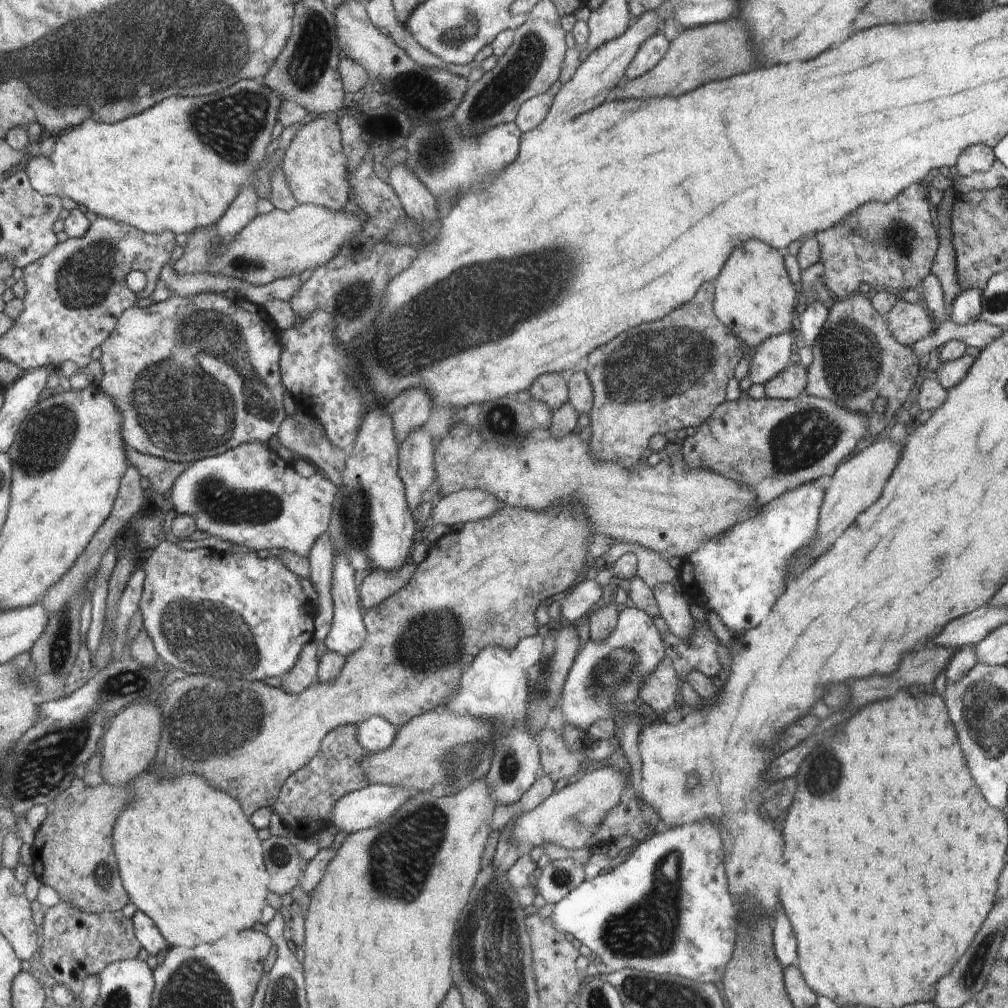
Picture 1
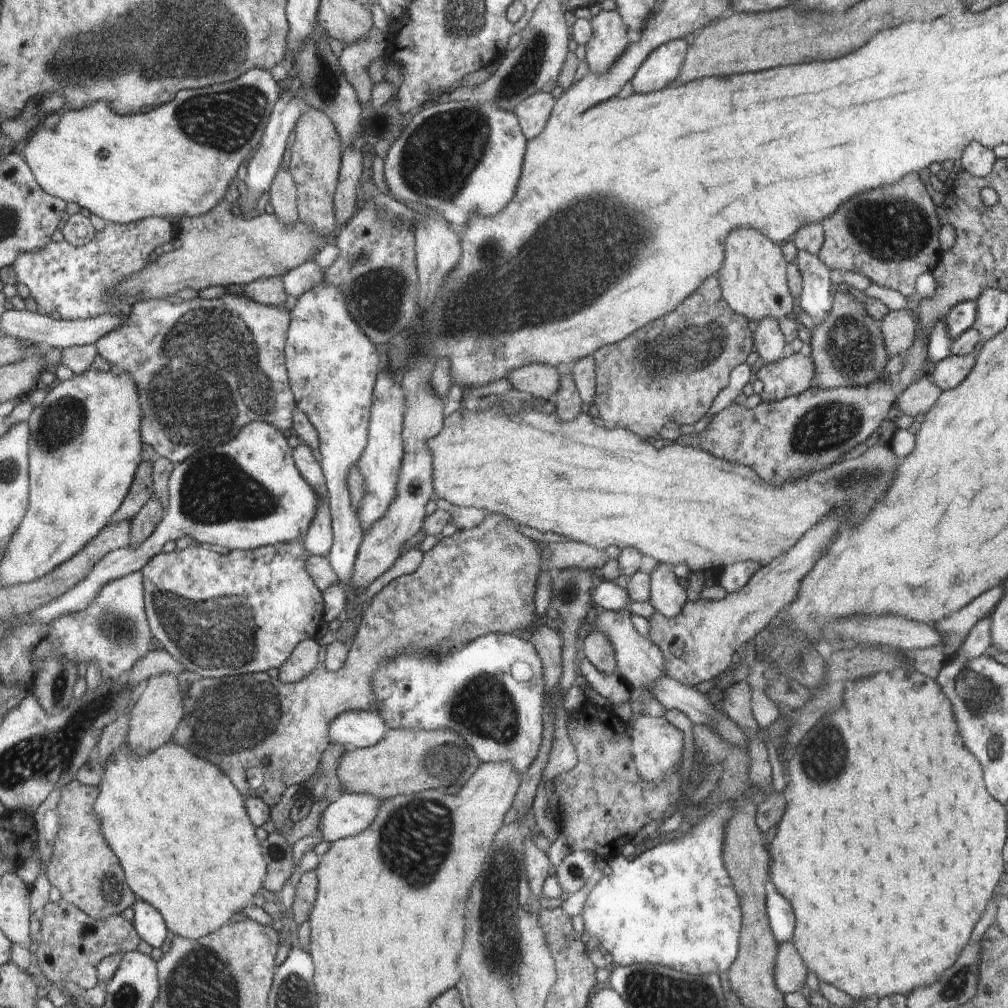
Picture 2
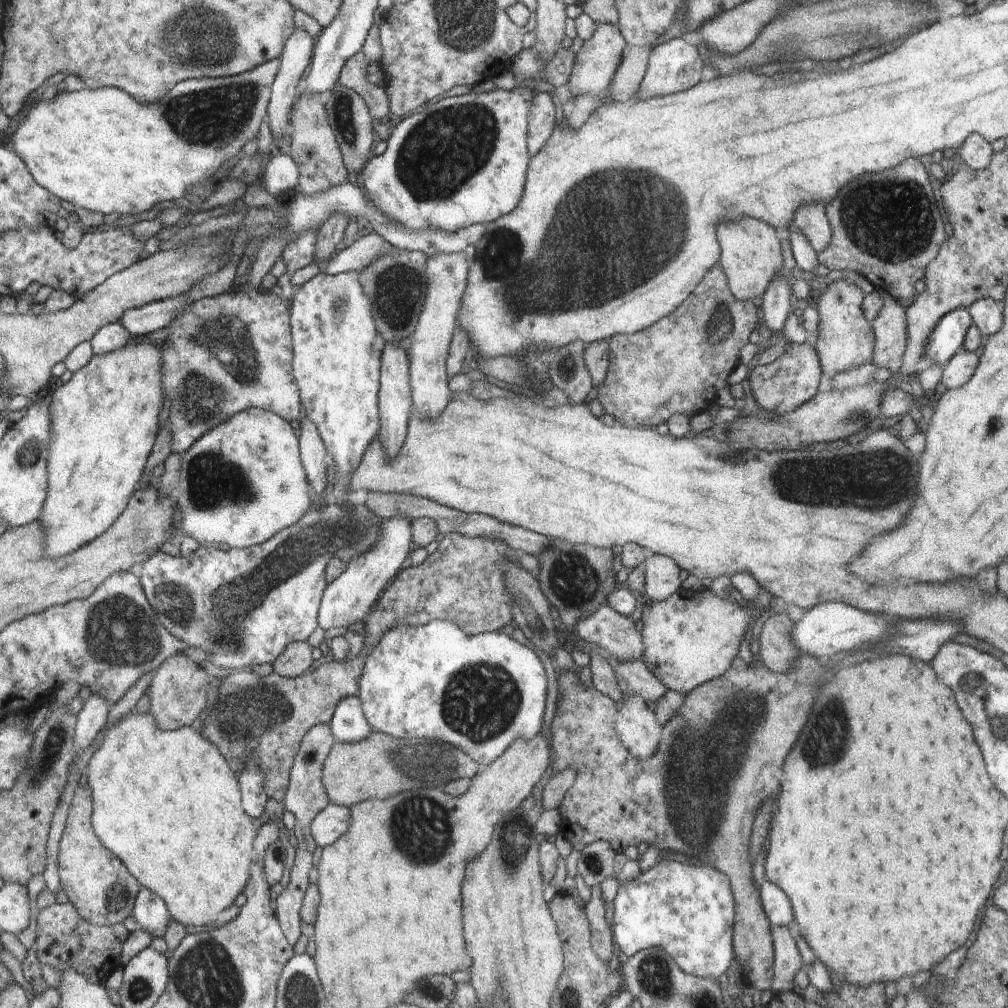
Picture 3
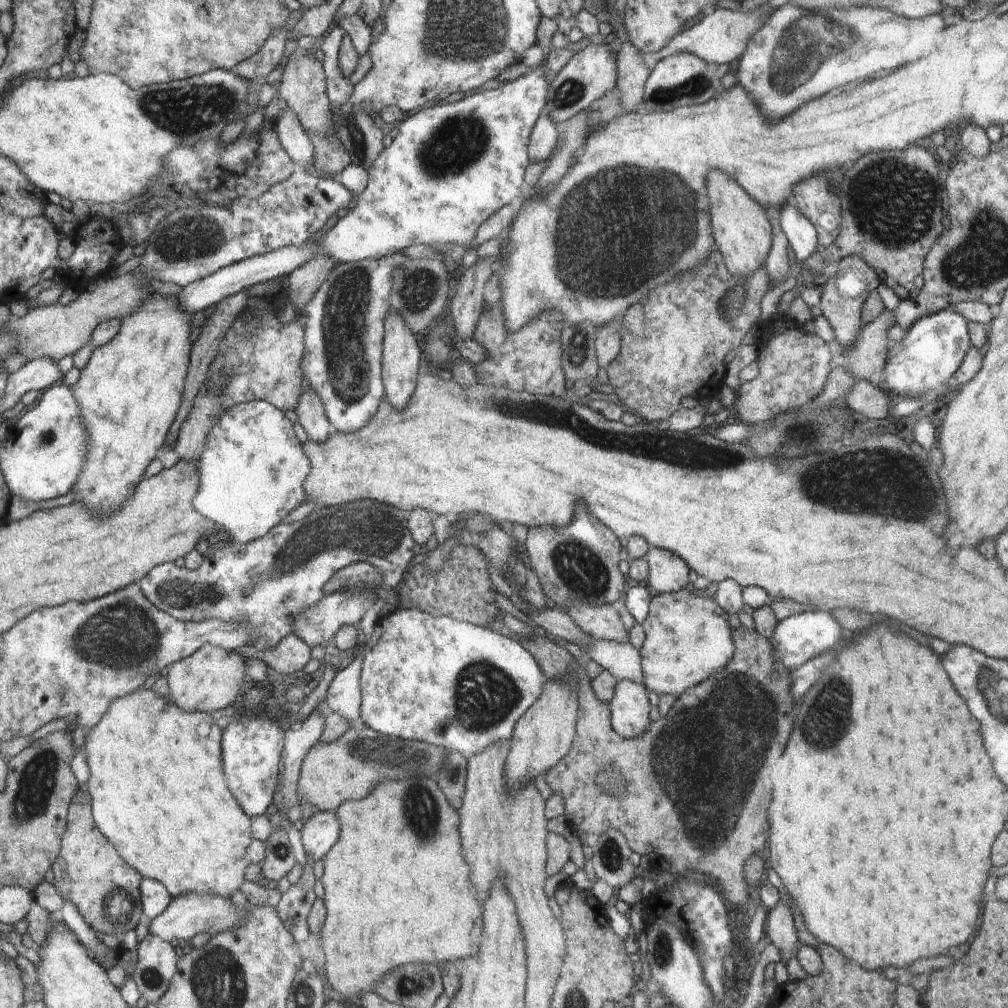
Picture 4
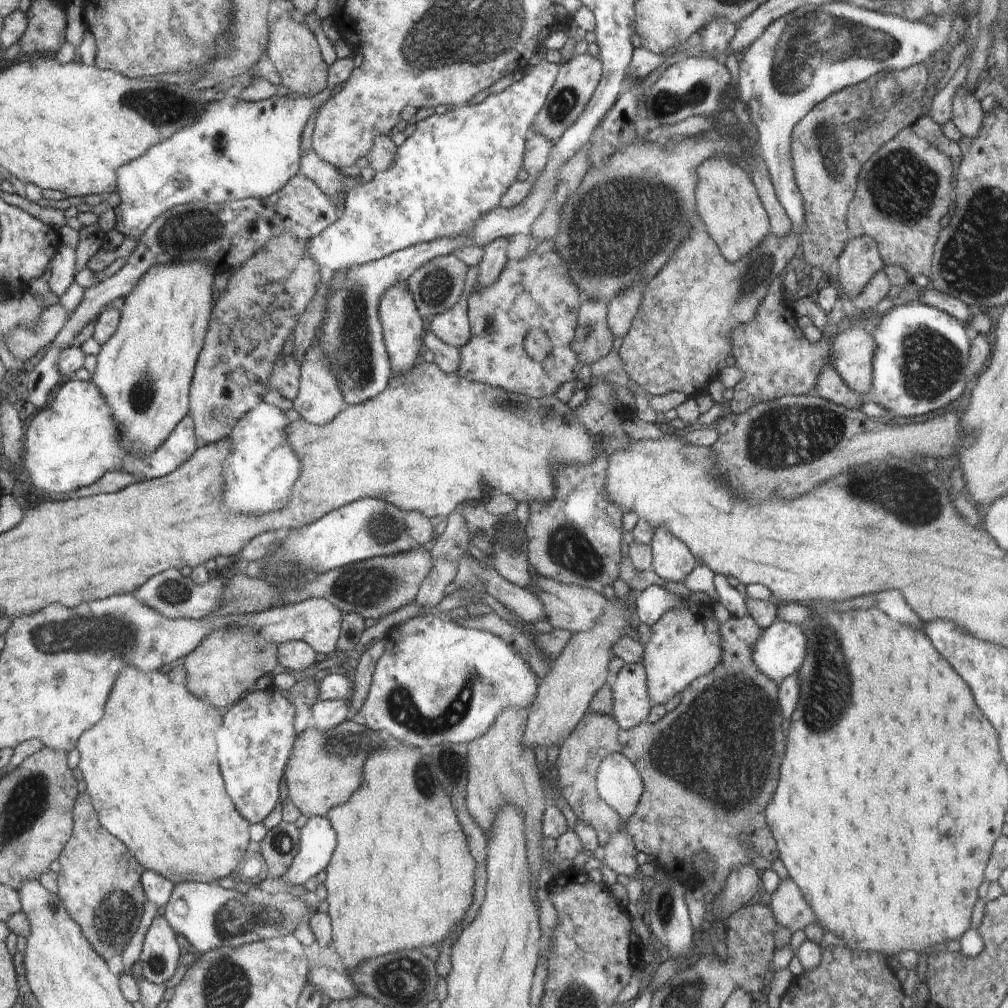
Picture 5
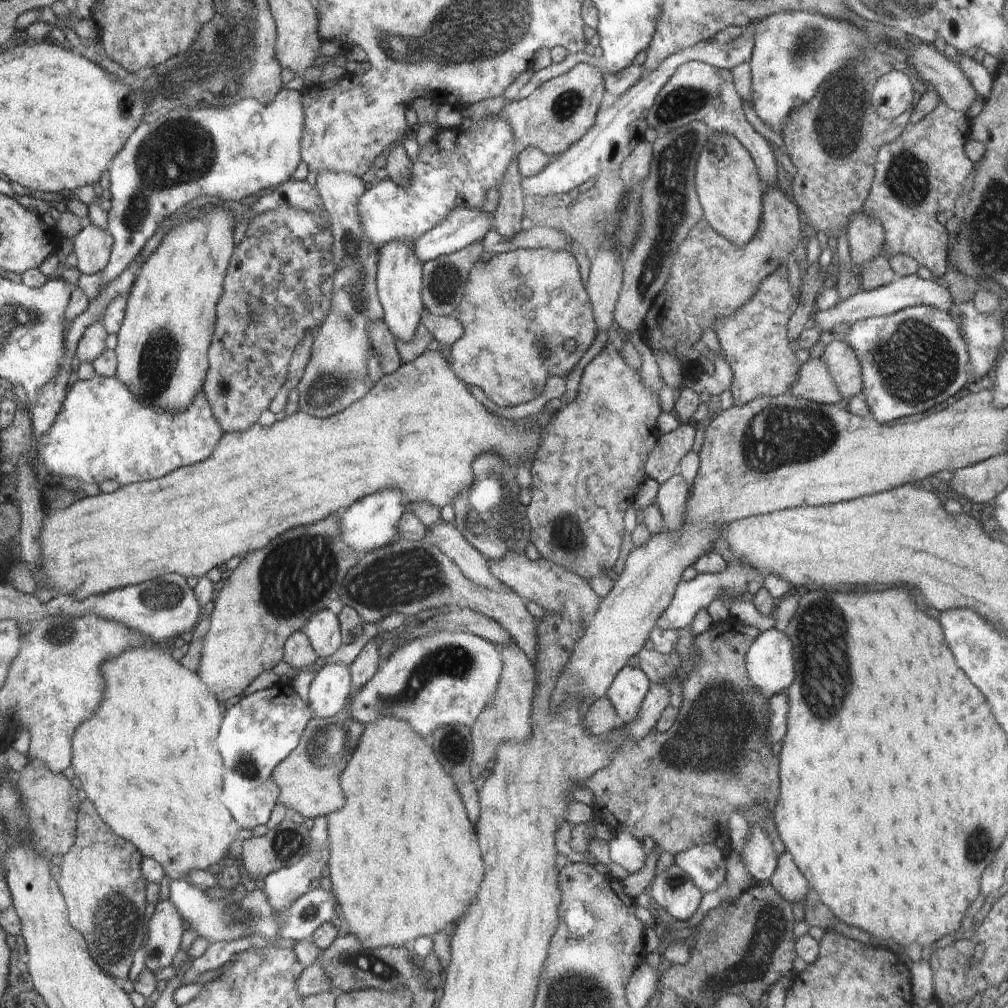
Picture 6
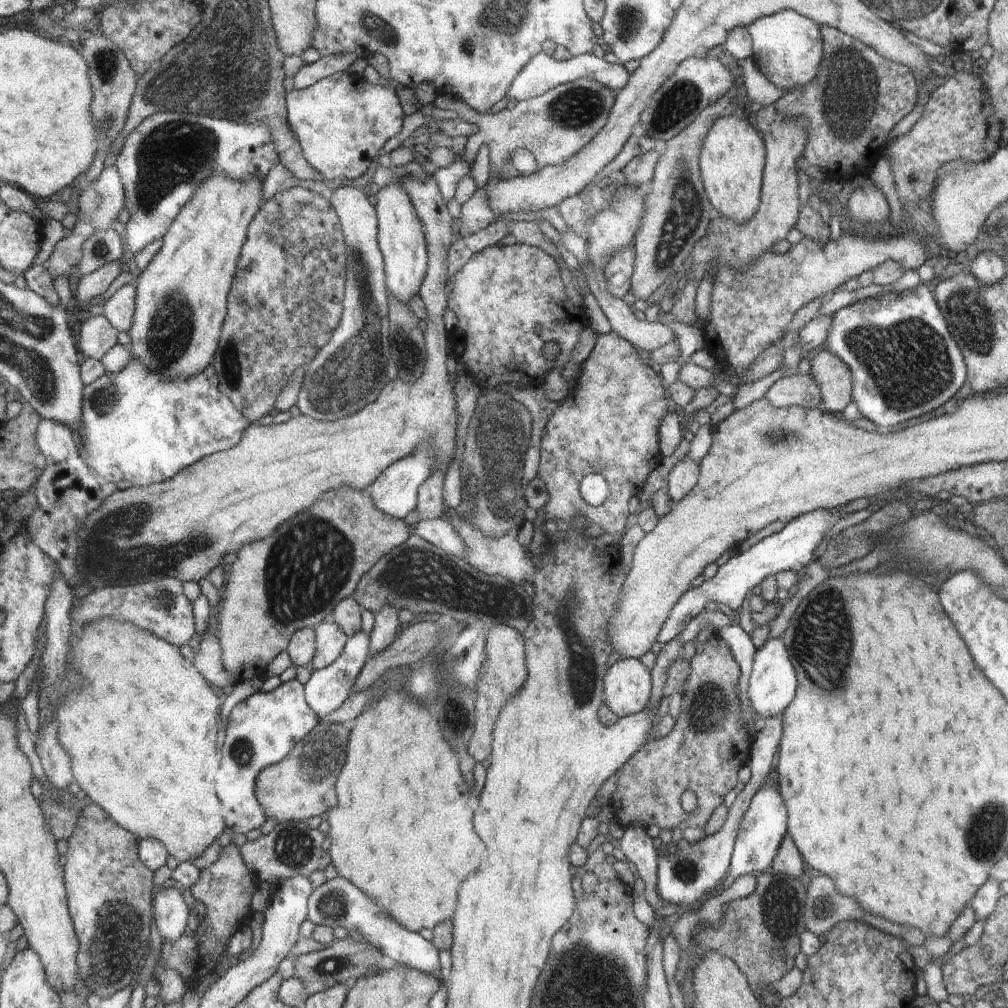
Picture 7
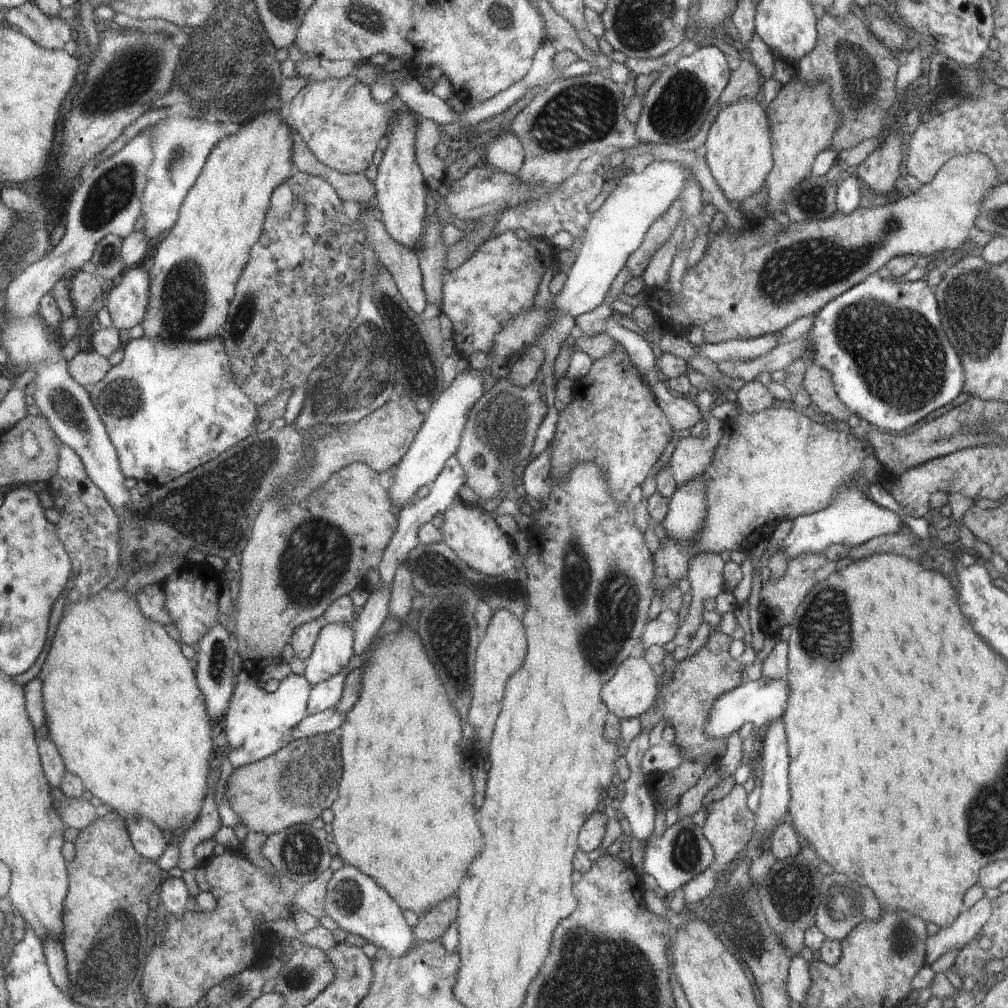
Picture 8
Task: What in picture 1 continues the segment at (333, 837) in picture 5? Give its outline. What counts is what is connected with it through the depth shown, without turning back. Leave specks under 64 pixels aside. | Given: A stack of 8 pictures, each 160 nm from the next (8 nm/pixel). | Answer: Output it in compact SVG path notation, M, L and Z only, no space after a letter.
M369 784L339 799L332 810L333 825L350 834L386 822L415 792L404 787Z

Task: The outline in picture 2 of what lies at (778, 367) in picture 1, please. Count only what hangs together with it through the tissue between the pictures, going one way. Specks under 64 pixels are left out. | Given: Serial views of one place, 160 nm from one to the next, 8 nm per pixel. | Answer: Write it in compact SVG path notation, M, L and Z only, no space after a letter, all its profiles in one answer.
M767 318L757 323L756 353L759 355L759 364L768 366L772 362L782 360L791 350L786 345L786 338L780 332L776 318Z

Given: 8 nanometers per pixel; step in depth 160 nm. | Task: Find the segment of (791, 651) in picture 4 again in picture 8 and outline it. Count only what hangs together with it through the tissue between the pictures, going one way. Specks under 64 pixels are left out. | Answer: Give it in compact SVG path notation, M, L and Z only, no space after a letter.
M757 679L749 683L741 684L735 691L727 692L722 696L710 714L707 720L707 736L712 739L726 739L738 733L738 730L752 722L756 729L763 730L773 720L782 717L785 712L788 700L789 687L785 680L764 681Z

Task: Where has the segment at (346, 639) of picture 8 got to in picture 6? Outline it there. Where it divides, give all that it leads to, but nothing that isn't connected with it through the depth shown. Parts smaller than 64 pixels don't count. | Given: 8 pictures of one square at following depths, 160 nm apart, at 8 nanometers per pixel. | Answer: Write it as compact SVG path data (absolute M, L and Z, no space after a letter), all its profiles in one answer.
M328 609L317 612L305 624L302 631L307 633L320 658L332 656L343 644L339 618Z

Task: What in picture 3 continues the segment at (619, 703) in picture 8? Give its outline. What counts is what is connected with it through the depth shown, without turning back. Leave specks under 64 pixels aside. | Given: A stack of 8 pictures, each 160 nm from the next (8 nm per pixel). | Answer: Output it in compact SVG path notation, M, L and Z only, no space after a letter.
M632 693L624 694L624 698L620 704L617 704L616 722L614 726L618 732L619 739L623 744L640 759L648 759L652 754L658 751L660 740L660 723L656 722L656 717L652 714L652 710L646 706L646 702L642 700L640 694Z

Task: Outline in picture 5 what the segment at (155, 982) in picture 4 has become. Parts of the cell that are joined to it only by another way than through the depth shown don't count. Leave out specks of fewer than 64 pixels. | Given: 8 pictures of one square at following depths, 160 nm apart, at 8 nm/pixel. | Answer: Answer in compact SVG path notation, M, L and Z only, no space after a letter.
M161 912L148 927L140 954L143 976L148 982L165 983L176 972L181 956L176 935Z

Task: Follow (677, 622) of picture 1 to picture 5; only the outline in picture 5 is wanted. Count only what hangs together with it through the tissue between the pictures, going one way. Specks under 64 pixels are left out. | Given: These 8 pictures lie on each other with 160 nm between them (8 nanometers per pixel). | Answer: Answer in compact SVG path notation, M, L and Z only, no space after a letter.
M658 527L655 530L650 546L653 552L653 570L660 578L663 578L664 582L683 582L699 564L687 544L684 544L679 537L674 536L668 527Z

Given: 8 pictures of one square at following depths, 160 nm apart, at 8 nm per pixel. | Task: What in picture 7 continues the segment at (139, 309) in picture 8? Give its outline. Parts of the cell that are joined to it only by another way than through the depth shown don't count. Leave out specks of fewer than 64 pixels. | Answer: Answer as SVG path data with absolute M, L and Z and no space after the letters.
M136 281L127 283L103 304L103 315L116 330L129 332L134 323Z

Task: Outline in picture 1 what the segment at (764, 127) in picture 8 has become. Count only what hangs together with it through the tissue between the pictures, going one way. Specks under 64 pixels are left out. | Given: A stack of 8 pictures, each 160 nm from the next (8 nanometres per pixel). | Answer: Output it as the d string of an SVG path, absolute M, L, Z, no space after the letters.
M748 240L731 252L715 283L716 316L754 350L772 335L786 333L794 320L796 290L782 252L762 240Z

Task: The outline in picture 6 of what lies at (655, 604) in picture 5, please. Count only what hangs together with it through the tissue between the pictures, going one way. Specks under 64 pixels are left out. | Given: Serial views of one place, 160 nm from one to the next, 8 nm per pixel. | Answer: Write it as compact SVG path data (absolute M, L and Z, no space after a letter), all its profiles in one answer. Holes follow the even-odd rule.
M732 560L722 572L698 573L698 576L691 581L681 580L679 586L676 587L674 599L671 600L667 610L659 616L657 627L660 630L688 628L698 611L701 608L707 609L714 600L720 599L724 603L727 603L731 598L742 600L742 594L748 590L748 583L757 573L760 572L753 570L748 563ZM725 595L728 596L723 599Z

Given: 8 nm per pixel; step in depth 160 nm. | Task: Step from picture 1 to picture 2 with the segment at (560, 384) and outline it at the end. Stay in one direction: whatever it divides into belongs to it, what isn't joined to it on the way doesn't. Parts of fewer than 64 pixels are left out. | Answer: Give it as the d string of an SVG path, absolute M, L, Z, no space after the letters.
M532 363L515 371L508 380L515 390L536 398L550 399L560 390L562 370L544 363Z

